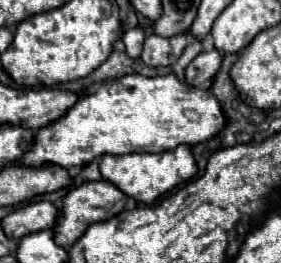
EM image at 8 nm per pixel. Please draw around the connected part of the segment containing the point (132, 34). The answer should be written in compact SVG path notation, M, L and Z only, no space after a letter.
M130 28L126 30L126 34L122 36L122 42L126 46L126 54L130 58L140 58L142 54L142 42L144 42L144 32L140 28Z

